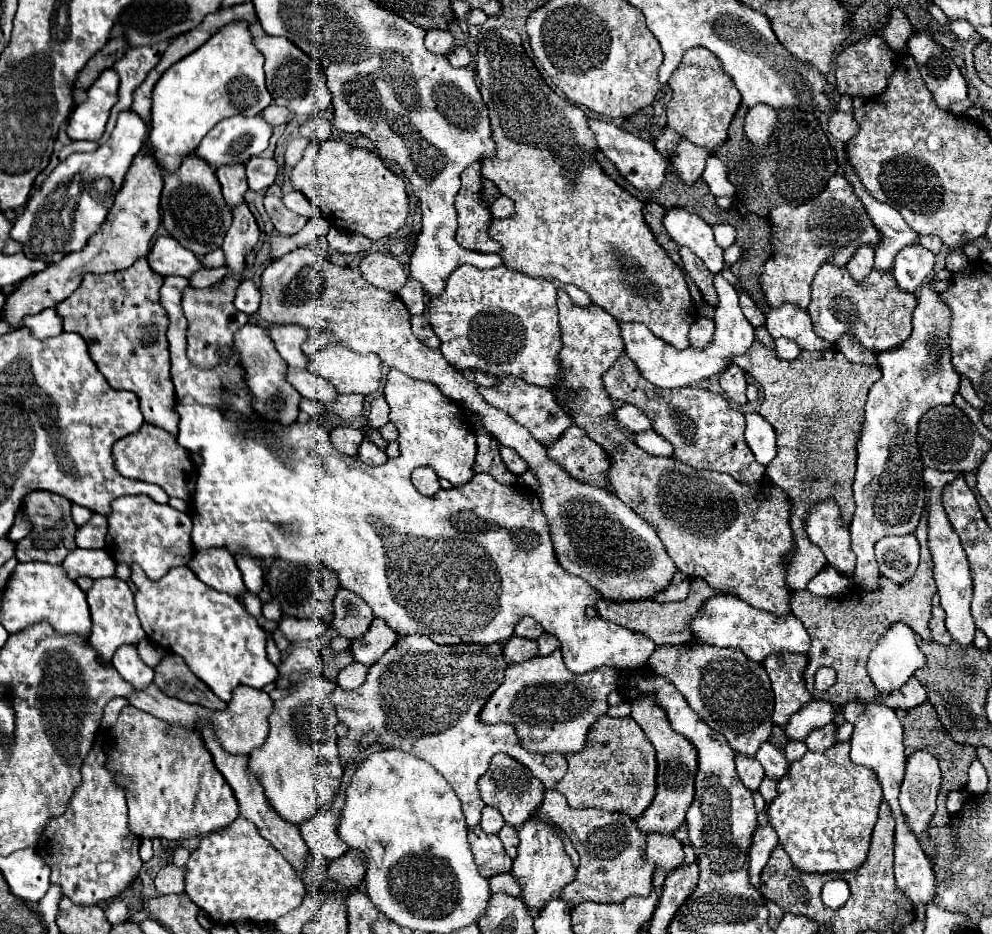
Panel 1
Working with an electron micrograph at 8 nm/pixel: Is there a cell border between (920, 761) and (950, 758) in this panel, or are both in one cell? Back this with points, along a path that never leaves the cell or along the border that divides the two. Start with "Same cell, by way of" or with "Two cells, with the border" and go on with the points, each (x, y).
Two cells, with the border (909, 756), (911, 754), (914, 754), (916, 751), (926, 750), (927, 752), (933, 754), (933, 756), (937, 758), (939, 762)

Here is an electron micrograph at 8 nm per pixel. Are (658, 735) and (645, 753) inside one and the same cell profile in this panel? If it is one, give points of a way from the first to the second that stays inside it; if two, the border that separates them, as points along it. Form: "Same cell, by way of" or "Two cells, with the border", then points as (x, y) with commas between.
Two cells, with the border (630, 716), (639, 724), (647, 735), (649, 742), (655, 747), (658, 764), (657, 793), (655, 798), (653, 798), (651, 805), (645, 812), (635, 820)

